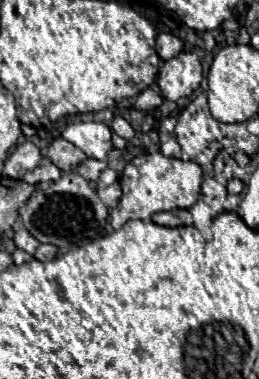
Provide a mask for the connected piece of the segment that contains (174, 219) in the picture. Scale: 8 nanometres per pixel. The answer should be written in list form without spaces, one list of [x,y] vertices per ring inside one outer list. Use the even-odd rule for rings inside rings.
[[[170,210],[170,212],[158,212],[158,214],[154,214],[152,222],[160,224],[160,226],[170,226],[170,228],[190,226],[192,224],[192,216],[190,216],[188,210]]]

